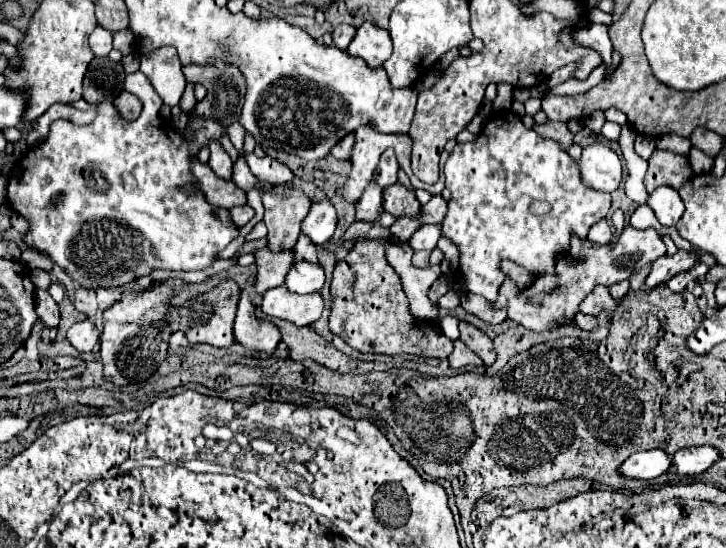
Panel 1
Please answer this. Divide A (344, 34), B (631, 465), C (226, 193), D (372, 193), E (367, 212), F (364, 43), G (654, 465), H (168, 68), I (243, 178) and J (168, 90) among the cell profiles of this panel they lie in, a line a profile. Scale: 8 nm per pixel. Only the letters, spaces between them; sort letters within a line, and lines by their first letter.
A
B G
C
D E
F
H J
I

